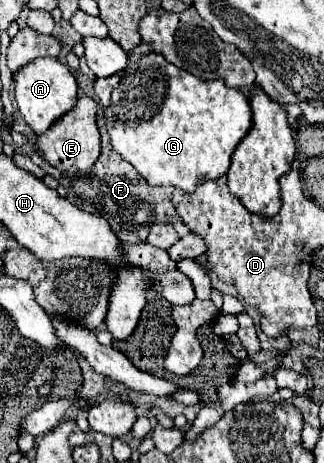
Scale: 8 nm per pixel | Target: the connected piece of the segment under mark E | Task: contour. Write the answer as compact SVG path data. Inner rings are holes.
M90 96L78 98L76 106L64 114L44 136L38 136L40 154L58 170L88 170L100 156L100 132L96 126L96 102Z

